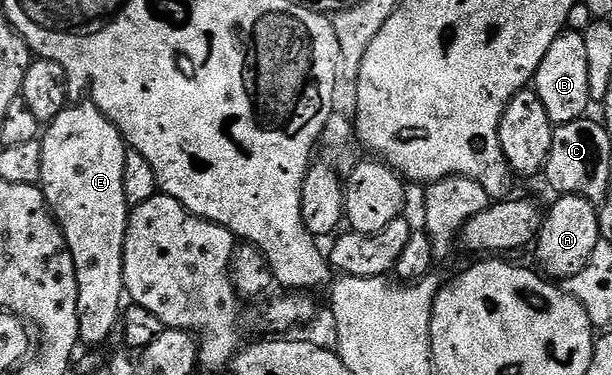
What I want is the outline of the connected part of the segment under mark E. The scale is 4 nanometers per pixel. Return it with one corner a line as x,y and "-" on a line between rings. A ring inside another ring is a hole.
91,103
70,104
62,113
44,126
40,138
43,147
43,175
40,190
49,204
57,225
67,239
71,259
75,263
75,275
79,287
79,335
80,344
101,345
113,332
118,332
123,321
123,304
127,294
123,279
123,247
127,235
127,223
131,207
127,195
123,195
123,163
126,143
116,127

